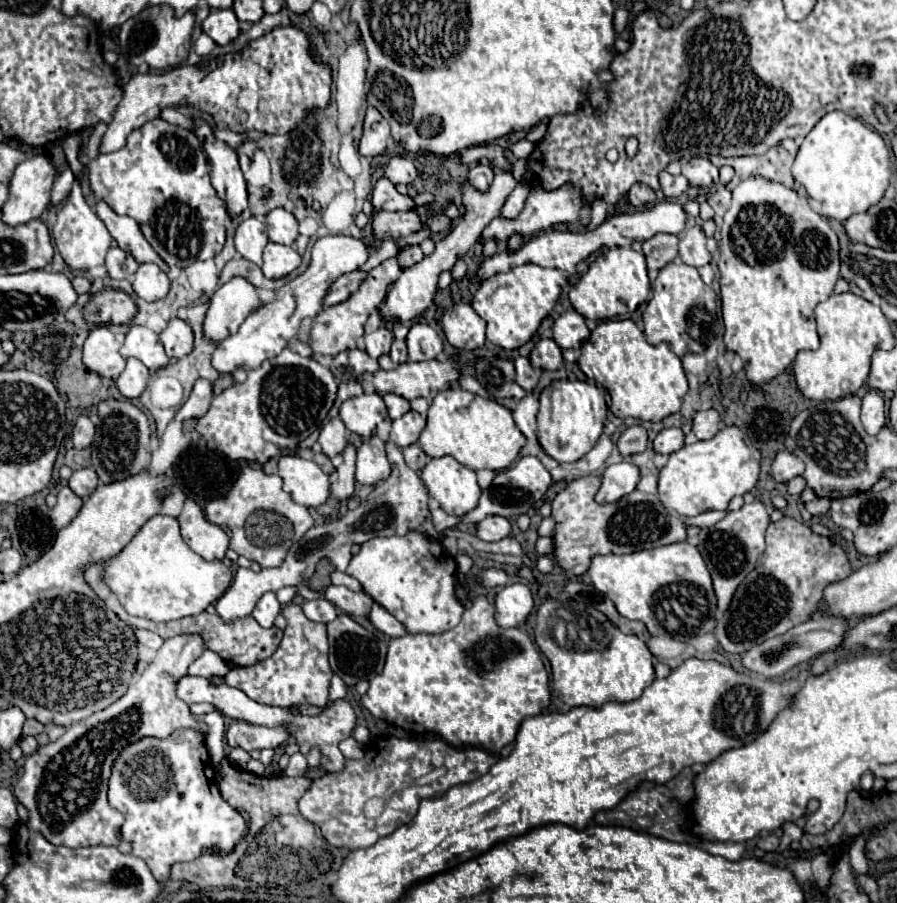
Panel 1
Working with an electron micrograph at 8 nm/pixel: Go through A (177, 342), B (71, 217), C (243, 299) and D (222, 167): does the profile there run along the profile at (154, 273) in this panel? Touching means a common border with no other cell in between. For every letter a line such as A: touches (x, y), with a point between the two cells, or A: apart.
A: apart
B: apart
C: apart
D: apart

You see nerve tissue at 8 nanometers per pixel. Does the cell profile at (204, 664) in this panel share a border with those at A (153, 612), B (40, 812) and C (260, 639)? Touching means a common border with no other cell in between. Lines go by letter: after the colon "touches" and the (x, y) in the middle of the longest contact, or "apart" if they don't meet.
A: apart
B: touches (195, 659)
C: touches (219, 656)

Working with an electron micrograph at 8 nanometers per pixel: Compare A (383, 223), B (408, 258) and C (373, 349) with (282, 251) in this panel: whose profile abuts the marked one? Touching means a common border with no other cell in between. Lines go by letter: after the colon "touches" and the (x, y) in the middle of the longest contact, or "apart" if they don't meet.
A: apart
B: apart
C: apart

